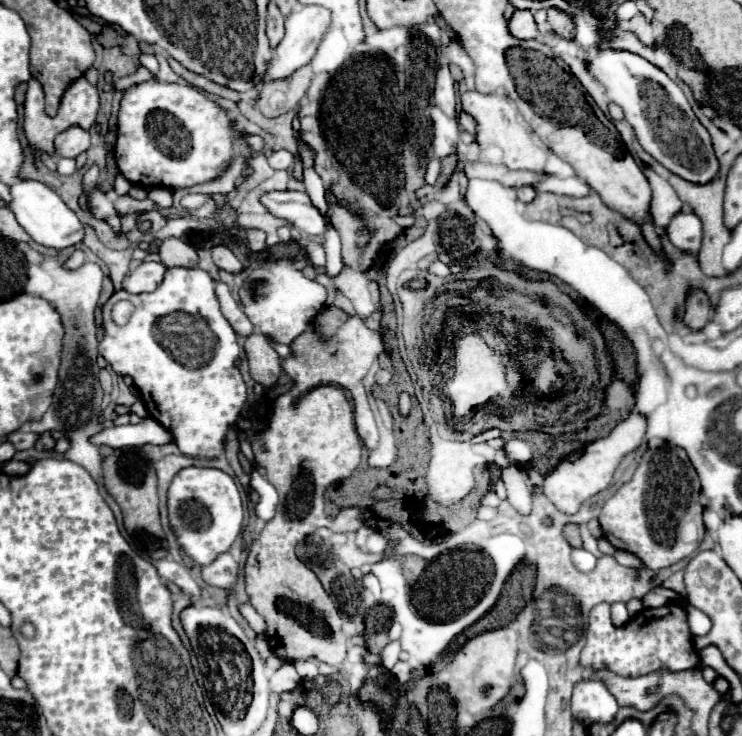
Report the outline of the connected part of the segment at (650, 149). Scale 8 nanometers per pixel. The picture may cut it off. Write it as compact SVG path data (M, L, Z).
M604 48L598 50L598 60L588 62L588 70L596 78L596 82L606 88L608 98L624 110L624 116L634 128L640 146L662 166L666 166L670 172L678 174L684 180L700 184L706 184L716 176L718 160L714 156L708 130L692 112L692 106L688 104L680 86L670 80L658 66L650 64L638 54Z

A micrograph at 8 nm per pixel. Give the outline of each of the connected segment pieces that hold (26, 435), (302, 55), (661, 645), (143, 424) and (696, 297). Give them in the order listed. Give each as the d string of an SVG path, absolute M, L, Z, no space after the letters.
M18 430L7 438L15 446L17 451L23 451L34 447L39 435L33 432Z
M302 6L294 14L290 14L286 18L286 34L284 34L282 42L274 48L274 56L268 62L264 80L258 86L262 86L264 82L270 82L270 80L288 78L292 72L306 66L312 60L312 56L316 54L316 48L318 48L320 40L324 38L328 24L330 24L330 12L326 8L322 8L322 6Z
M598 604L596 608L592 608L588 624L588 640L580 654L580 664L592 672L610 670L624 678L638 678L660 668L666 668L670 672L698 670L700 660L690 640L686 610L678 604L666 604L660 608L646 608L644 614L648 620L644 618L642 624L638 612L630 622L616 628L610 620L608 604Z
M142 418L138 424L124 424L124 426L108 426L90 436L90 442L96 446L110 446L110 448L126 448L126 446L146 446L146 444L168 444L172 442L170 432L160 426L154 418Z
M698 290L688 296L686 300L686 312L684 312L684 324L692 330L702 330L710 318L710 300L708 296Z

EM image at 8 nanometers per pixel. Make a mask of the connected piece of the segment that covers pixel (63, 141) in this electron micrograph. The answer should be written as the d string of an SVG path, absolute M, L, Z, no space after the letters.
M80 126L60 132L54 140L54 154L60 158L76 158L90 148L90 134Z

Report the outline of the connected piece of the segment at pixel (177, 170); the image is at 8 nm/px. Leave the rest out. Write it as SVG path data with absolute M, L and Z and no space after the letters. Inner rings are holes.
M148 80L128 88L118 112L118 140L114 146L120 172L136 186L188 188L216 178L216 170L234 158L228 126L216 118L220 106L196 88ZM178 124L178 126L176 126Z

